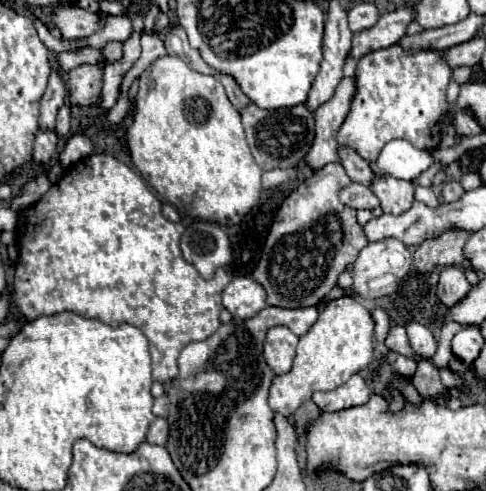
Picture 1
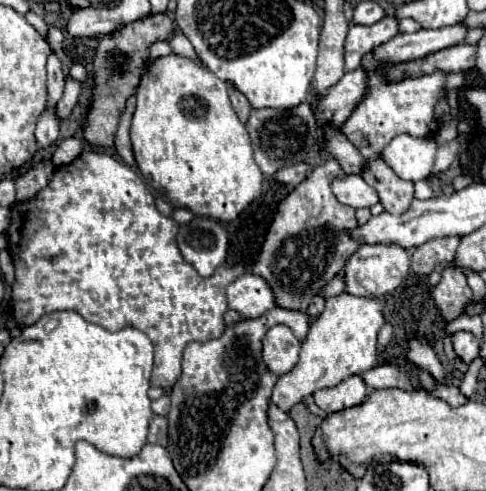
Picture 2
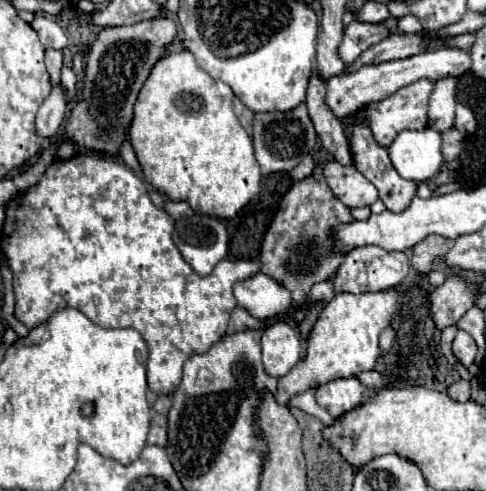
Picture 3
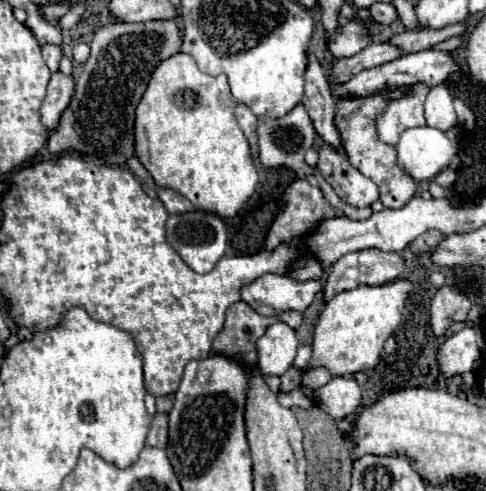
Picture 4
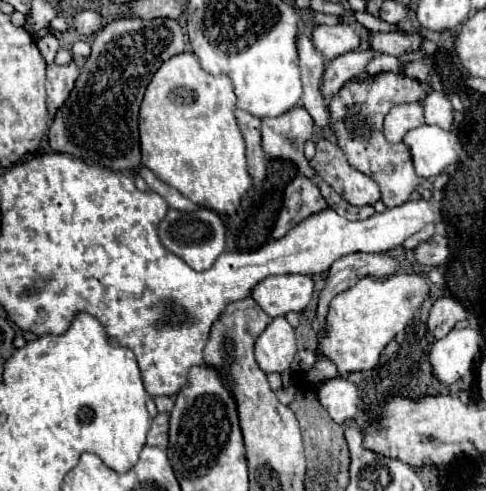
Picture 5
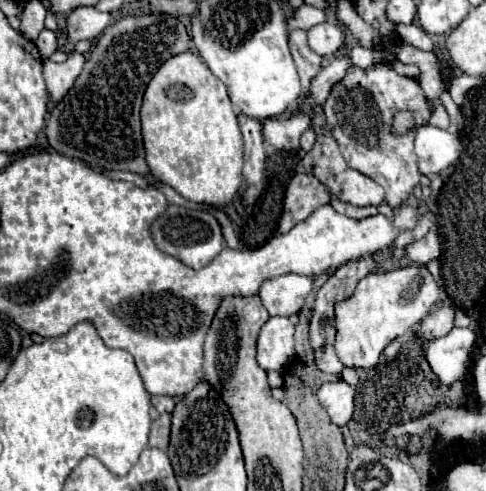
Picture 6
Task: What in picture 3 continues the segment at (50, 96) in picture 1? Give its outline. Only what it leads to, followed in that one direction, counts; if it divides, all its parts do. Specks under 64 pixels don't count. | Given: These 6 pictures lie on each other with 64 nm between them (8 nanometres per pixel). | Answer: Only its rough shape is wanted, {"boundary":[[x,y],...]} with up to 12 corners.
{"boundary":[[46,50],[46,68],[52,86],[60,84],[62,52]]}

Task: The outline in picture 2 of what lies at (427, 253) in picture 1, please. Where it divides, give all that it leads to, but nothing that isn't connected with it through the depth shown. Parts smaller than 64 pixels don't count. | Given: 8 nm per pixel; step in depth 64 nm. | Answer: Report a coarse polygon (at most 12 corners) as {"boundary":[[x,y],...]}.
{"boundary":[[458,236],[428,240],[412,254],[412,270],[430,274],[454,262]]}

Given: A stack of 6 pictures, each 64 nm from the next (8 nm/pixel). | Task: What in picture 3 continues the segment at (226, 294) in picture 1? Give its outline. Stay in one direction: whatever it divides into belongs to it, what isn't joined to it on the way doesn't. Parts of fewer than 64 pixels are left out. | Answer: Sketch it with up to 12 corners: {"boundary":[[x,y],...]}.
{"boundary":[[262,272],[236,282],[236,306],[266,320],[292,308],[290,292]]}

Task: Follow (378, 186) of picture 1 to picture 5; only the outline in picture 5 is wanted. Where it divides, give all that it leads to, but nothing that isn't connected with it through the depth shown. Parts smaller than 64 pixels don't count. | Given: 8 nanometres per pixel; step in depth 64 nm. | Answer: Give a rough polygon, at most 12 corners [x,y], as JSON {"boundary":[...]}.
{"boundary":[[382,72],[344,84],[330,126],[352,168],[388,208],[420,184],[406,146],[382,136],[394,104],[424,100],[420,82]]}

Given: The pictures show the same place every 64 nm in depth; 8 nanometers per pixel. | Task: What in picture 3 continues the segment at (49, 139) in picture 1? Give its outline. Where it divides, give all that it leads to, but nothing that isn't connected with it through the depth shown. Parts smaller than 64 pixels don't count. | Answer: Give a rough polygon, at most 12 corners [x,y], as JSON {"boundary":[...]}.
{"boundary":[[62,86],[52,88],[36,114],[40,138],[54,138],[66,114]]}

